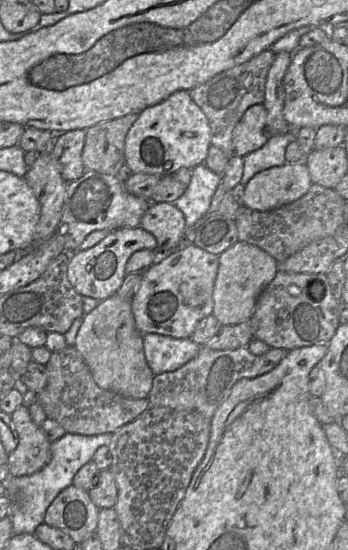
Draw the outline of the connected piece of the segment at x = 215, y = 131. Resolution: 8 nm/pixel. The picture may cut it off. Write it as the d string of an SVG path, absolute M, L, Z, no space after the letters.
M266 49L249 61L221 72L189 94L205 113L211 127L211 144L220 148L228 157L234 156L233 130L247 109L265 101L266 81L275 59L275 53Z

